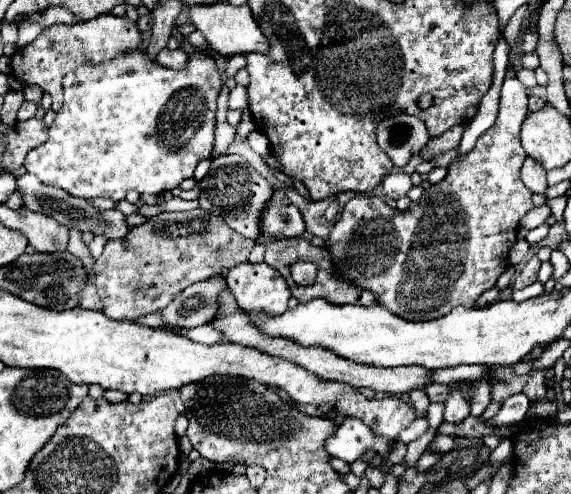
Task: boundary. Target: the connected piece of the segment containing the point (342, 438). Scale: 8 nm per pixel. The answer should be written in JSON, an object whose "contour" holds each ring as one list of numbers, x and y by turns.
{"contour":[[343,418,325,440,325,450,329,456,355,462,367,450,387,454,391,450,391,442,375,436,359,418]]}

